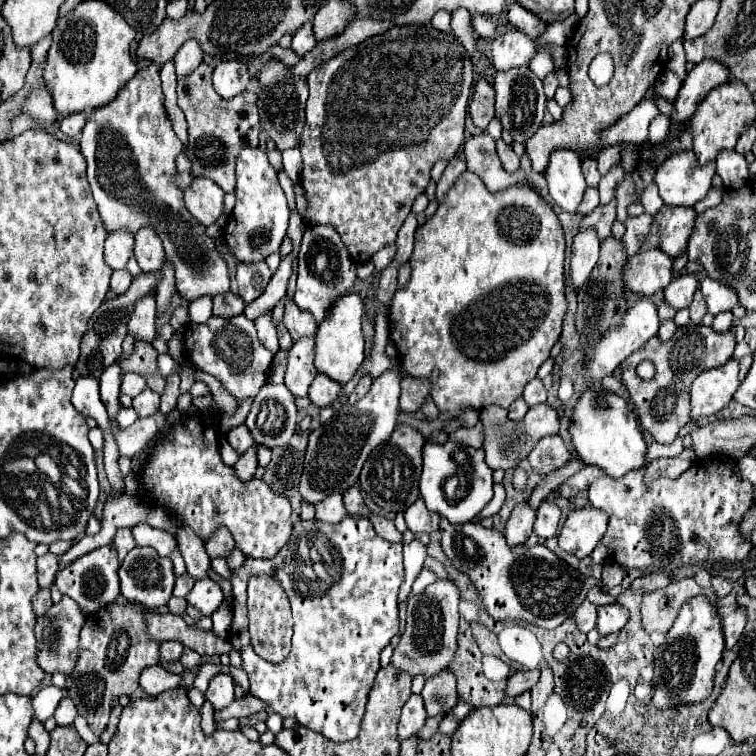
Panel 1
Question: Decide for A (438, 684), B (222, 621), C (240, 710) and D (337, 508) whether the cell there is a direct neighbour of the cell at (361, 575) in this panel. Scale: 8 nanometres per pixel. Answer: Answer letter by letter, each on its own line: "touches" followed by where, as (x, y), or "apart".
A: apart
B: touches (232, 618)
C: touches (259, 698)
D: touches (329, 523)

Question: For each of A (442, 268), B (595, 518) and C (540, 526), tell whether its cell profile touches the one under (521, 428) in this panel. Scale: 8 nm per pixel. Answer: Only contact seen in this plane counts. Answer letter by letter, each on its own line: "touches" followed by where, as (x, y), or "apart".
A: touches (495, 405)
B: apart
C: apart

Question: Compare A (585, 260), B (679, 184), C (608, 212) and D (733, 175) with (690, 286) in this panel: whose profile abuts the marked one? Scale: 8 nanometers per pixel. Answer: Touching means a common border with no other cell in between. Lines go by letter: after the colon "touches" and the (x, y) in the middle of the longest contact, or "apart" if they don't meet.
A: apart
B: apart
C: apart
D: apart

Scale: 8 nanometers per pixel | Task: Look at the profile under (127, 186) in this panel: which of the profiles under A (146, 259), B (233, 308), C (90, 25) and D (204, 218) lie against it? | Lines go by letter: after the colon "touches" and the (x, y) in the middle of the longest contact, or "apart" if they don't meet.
A: touches (148, 226)
B: touches (221, 293)
C: touches (115, 95)
D: touches (189, 212)

